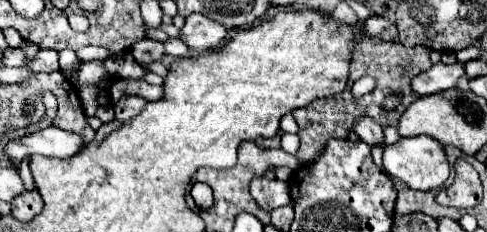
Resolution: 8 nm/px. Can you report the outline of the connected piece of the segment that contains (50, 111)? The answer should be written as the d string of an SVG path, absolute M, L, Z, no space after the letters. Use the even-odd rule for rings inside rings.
M45 92L43 94L43 104L45 104L45 116L43 116L43 120L37 122L37 124L31 124L29 128L23 128L23 130L27 130L27 134L43 130L43 128L47 128L47 126L53 124L53 118L57 114L57 100L55 100L55 96L51 92Z

